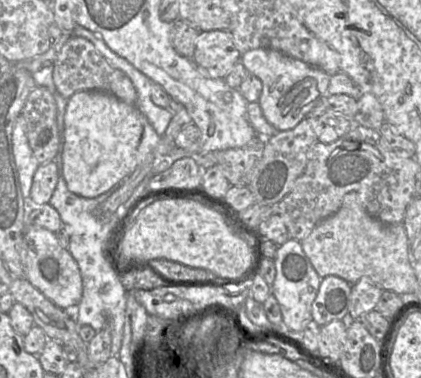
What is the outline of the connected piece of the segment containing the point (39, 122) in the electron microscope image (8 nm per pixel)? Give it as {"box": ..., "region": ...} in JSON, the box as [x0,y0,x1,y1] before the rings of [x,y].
{"box":[21,86,60,164],"region":[[[43,86],[29,93],[21,115],[26,122],[29,146],[39,164],[54,161],[60,144],[53,94]]]}

